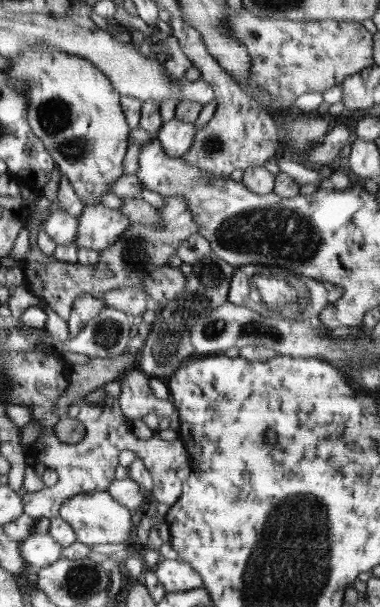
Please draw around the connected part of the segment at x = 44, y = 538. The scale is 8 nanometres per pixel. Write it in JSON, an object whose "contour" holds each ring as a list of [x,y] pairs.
{"contour":[[[32,533],[20,542],[19,549],[24,561],[38,571],[61,558],[63,547],[49,533],[45,535]]]}

